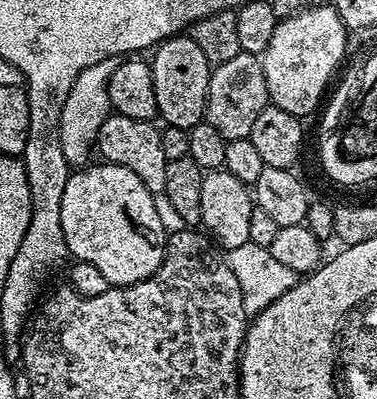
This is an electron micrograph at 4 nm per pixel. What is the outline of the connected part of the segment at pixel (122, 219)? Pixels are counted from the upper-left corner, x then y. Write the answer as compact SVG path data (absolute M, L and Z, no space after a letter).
M103 161L102 166L87 165L85 168L78 168L73 171L68 180L68 184L64 184L64 196L60 200L60 224L64 228L64 240L70 249L70 258L79 262L87 262L94 265L104 276L104 280L108 280L111 286L131 286L145 278L152 278L156 272L156 268L160 268L160 264L166 255L166 243L168 241L168 231L164 228L164 224L160 220L160 212L156 212L156 204L154 203L154 195L148 192L148 188L144 188L144 184L133 174L128 172L128 168L123 166L114 166L108 161Z

